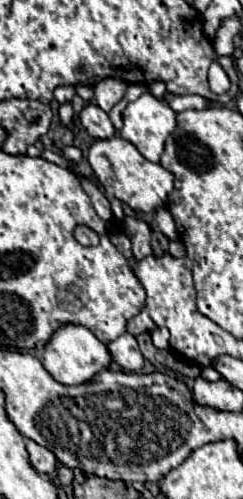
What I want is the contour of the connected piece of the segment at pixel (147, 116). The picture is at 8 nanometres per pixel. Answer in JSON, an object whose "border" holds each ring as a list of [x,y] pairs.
{"border":[[[143,93],[125,107],[121,137],[131,141],[145,159],[159,163],[165,141],[177,125],[175,115],[167,103],[155,99],[151,93]]]}

